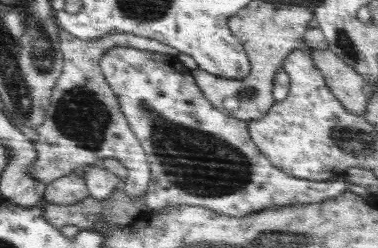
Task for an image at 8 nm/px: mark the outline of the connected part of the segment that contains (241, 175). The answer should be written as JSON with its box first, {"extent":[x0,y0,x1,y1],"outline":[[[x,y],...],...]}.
{"extent":[100,47,348,216],"outline":[[[116,47],[102,56],[100,66],[113,92],[120,99],[125,117],[140,139],[149,160],[149,189],[145,193],[145,211],[163,214],[172,207],[200,206],[222,215],[244,216],[270,208],[332,200],[333,197],[342,195],[348,187],[342,177],[312,181],[279,170],[252,140],[248,123],[229,113],[222,113],[214,106],[202,93],[191,70],[177,56],[138,48]]]}

